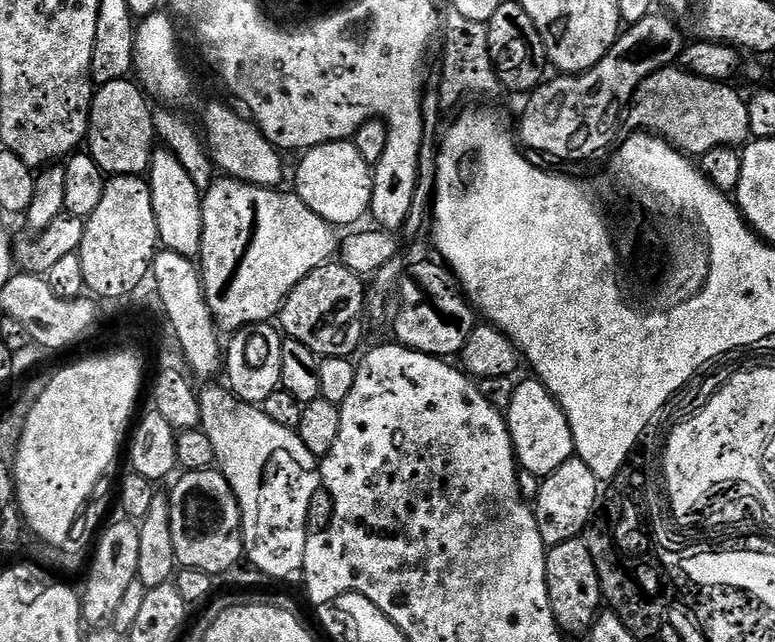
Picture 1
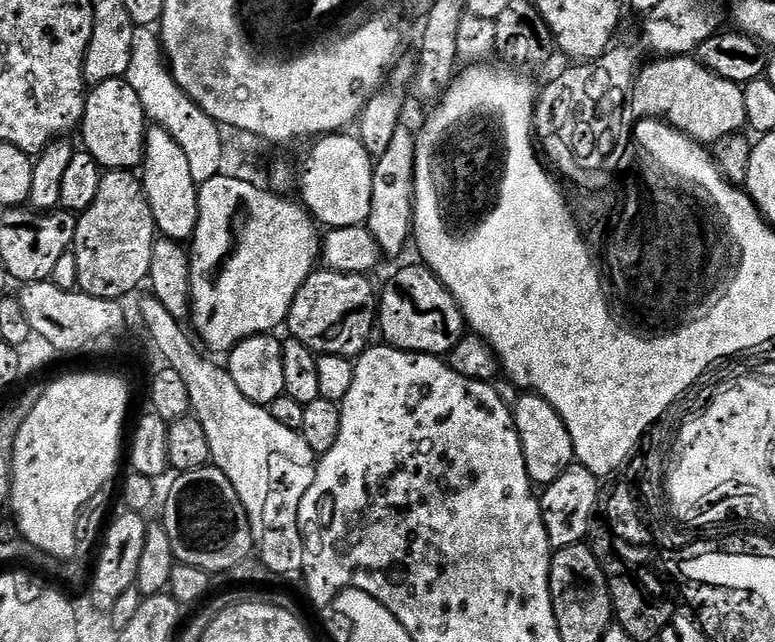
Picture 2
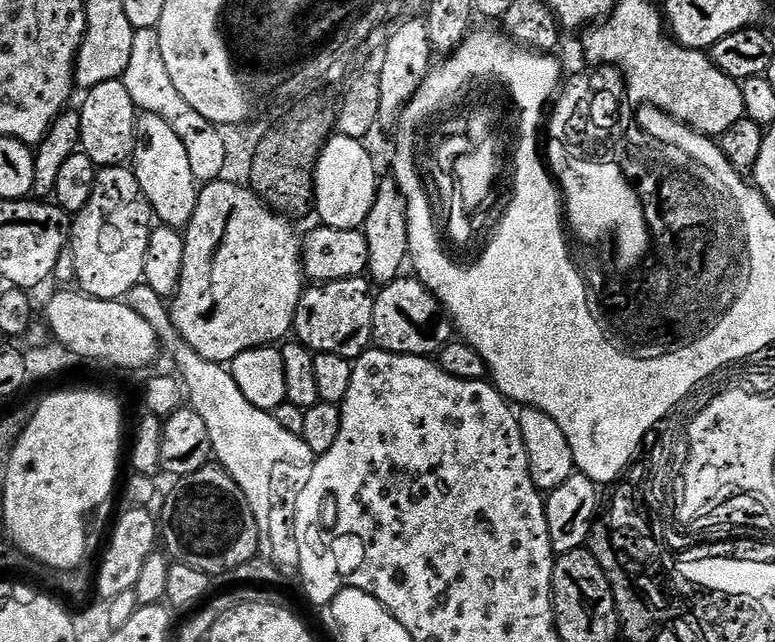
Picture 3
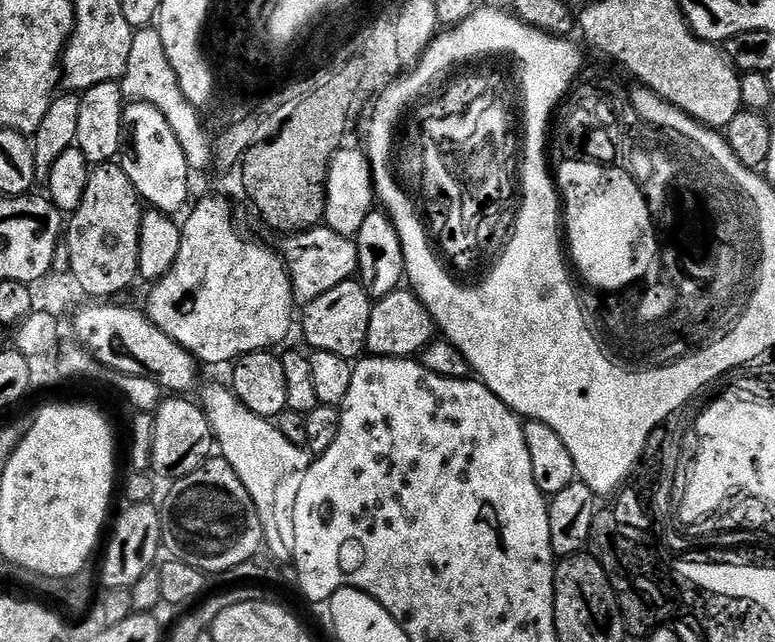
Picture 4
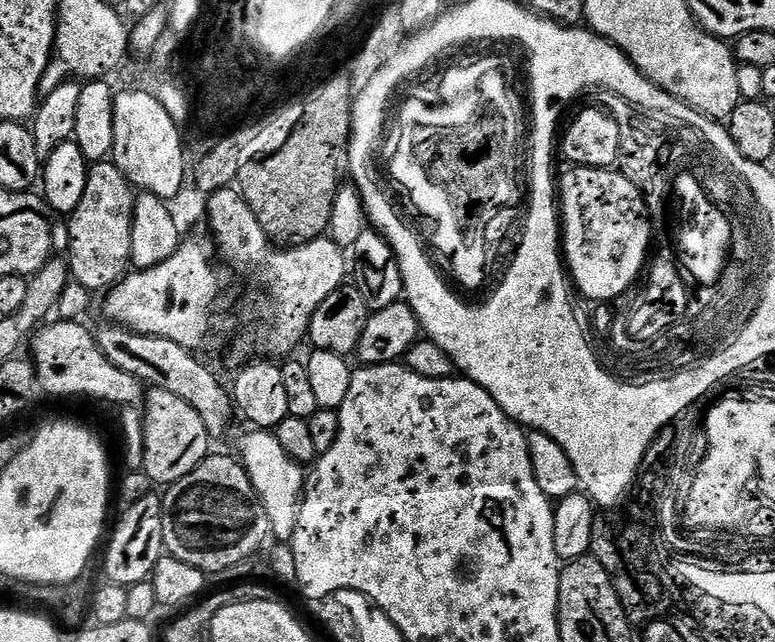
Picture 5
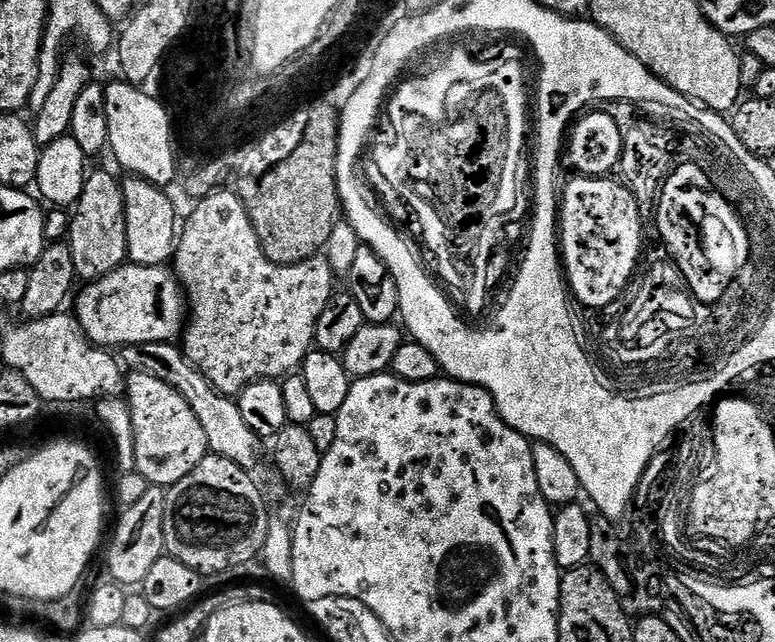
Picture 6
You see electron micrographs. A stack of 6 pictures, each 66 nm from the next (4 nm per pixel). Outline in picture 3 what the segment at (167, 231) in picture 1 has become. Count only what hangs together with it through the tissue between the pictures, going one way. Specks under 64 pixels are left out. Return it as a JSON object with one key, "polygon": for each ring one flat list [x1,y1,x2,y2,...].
{"polygon":[[141,111,137,115,136,147,132,150,130,167,138,178,138,186,142,186,142,194,150,202,153,217,166,228,187,228,196,209,198,188,182,138,156,114]]}

